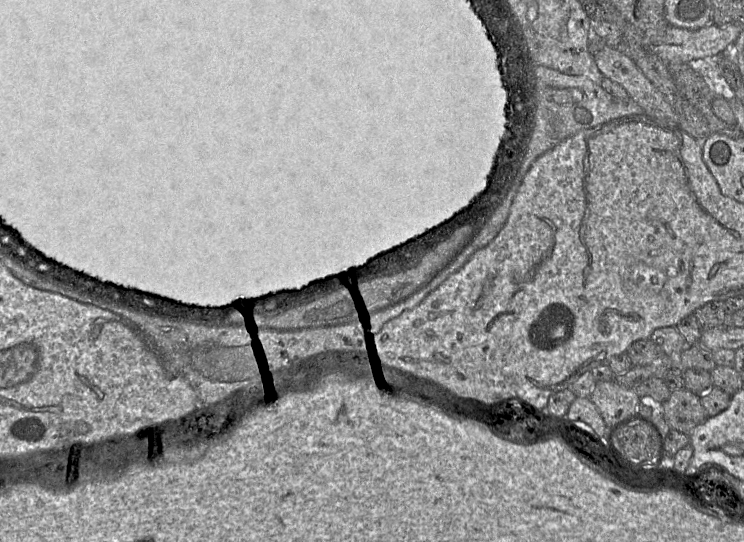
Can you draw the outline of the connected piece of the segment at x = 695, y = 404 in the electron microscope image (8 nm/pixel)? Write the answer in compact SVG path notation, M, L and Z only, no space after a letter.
M686 388L670 393L663 403L663 415L671 429L688 434L708 417L700 396Z

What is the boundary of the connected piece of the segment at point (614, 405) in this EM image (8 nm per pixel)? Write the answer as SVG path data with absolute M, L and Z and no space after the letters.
M615 380L596 381L589 398L610 428L614 428L625 417L637 413L640 402L633 388L622 386Z

